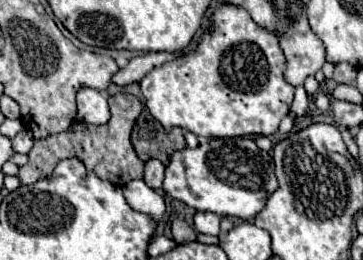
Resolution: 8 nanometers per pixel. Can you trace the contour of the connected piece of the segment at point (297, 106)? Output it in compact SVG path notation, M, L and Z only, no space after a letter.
M295 87L295 99L293 99L293 105L291 105L291 113L295 117L303 117L307 113L307 93L303 87Z

